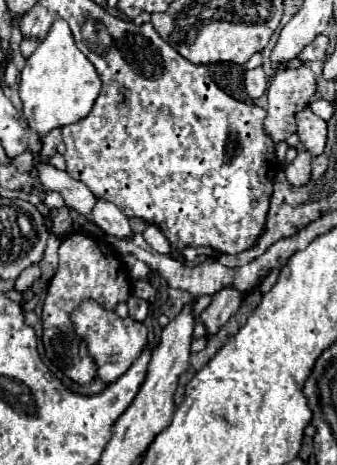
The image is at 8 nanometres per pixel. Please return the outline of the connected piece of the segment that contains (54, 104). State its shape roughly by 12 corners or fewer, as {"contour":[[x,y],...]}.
{"contour":[[54,20],[18,88],[40,136],[92,110],[102,82]]}

